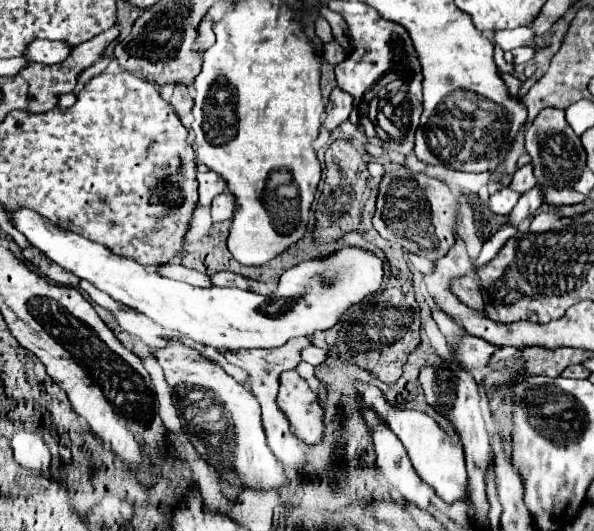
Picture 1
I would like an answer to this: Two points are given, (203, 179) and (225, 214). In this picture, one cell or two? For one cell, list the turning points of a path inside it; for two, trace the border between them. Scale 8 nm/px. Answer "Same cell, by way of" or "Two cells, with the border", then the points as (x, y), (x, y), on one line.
Two cells, with the border (211, 206), (212, 200), (218, 194), (225, 192), (227, 189)

